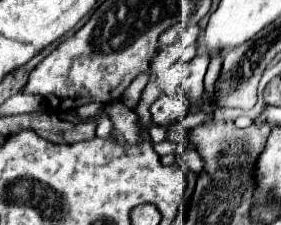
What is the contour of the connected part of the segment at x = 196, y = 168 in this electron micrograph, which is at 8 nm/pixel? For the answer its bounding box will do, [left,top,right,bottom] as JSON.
[182,150,202,172]

